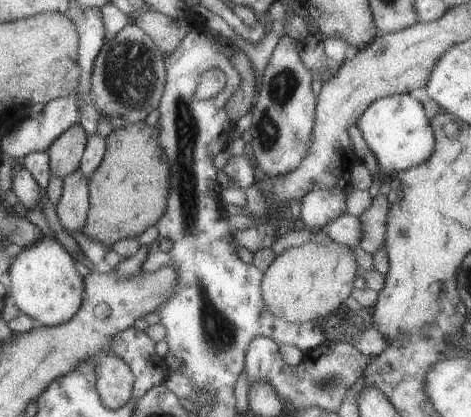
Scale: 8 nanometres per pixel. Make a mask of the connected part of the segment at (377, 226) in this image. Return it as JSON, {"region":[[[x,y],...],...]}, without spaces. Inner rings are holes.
{"region":[[[377,193],[372,198],[371,206],[358,217],[362,225],[362,236],[358,246],[370,254],[384,247],[386,213],[391,204],[387,201],[386,196]]]}

